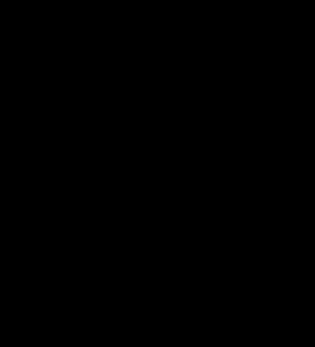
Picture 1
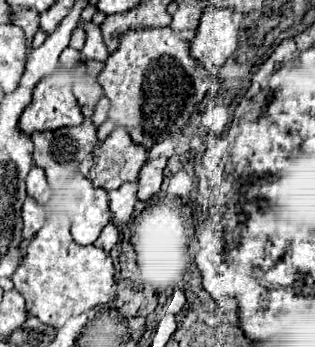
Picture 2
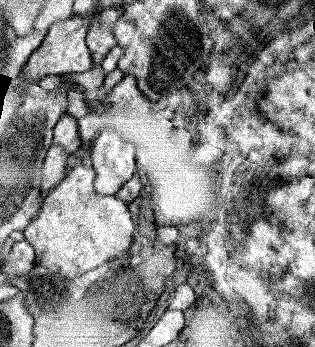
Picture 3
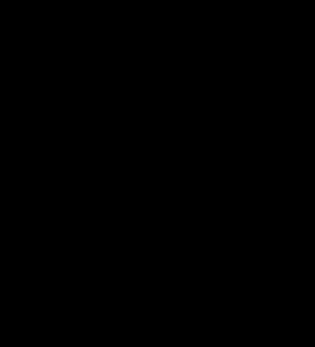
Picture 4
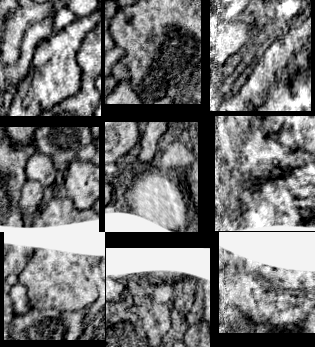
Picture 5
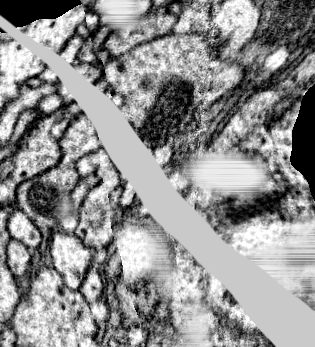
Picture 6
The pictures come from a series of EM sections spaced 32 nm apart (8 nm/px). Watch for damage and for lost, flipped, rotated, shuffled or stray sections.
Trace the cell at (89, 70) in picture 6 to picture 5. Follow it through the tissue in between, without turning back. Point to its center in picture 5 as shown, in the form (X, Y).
(84, 2)

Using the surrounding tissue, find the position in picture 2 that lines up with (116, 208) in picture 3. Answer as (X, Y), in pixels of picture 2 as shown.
(98, 255)

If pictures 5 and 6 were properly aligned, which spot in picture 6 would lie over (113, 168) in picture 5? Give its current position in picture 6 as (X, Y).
(102, 253)

